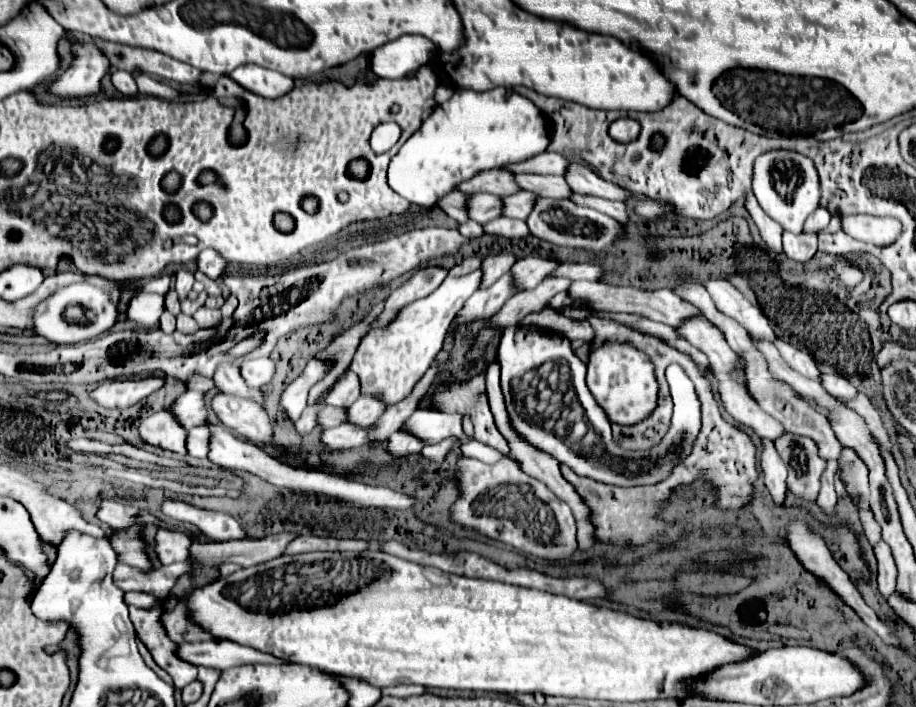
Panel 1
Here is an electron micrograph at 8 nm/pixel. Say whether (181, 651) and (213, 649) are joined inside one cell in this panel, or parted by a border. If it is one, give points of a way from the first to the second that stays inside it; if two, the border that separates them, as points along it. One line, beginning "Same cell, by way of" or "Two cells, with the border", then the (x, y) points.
Same cell, by way of (197, 649)

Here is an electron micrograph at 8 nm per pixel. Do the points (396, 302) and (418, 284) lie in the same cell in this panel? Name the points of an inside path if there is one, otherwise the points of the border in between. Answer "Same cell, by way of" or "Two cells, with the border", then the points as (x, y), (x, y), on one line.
Same cell, by way of (407, 294)

